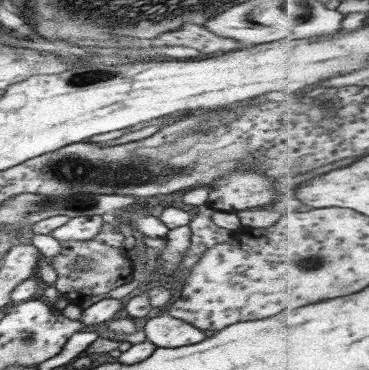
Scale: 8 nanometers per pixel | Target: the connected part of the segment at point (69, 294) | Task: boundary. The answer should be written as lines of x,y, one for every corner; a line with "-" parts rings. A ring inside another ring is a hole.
102,223
100,231
89,240
59,240
61,250
52,259
52,269
56,272
54,287
61,297
71,304
80,304
92,295
105,294
121,284
132,280
133,262
126,256
122,242
123,235
108,223
-
79,257
87,257
93,262
93,268
73,271
73,263

